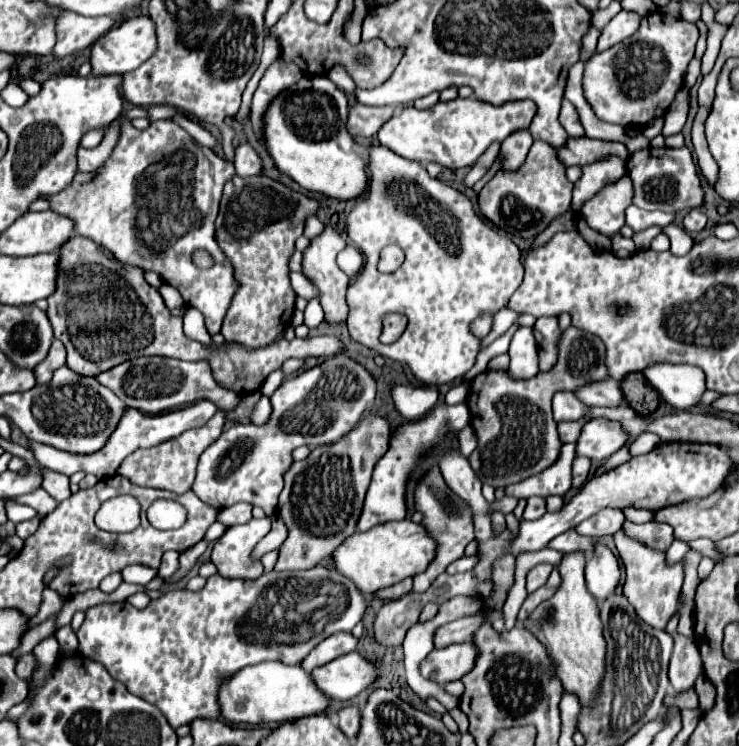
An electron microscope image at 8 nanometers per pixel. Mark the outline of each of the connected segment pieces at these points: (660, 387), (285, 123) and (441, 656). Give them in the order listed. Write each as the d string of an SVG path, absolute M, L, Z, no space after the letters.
M653 363L645 367L643 375L675 409L685 411L701 403L705 393L705 373L693 365Z
M303 75L265 109L263 147L275 167L307 191L337 199L361 197L367 187L367 167L363 157L353 149L355 139L345 129L347 115L347 97L327 75Z
M455 643L445 649L433 649L425 661L419 665L419 671L425 679L431 679L439 685L461 679L467 671L473 669L477 649L471 643Z

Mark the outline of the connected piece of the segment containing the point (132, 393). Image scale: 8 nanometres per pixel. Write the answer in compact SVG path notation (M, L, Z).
M139 357L125 361L117 367L111 367L109 371L103 371L95 377L101 385L111 389L121 401L125 401L129 407L141 411L141 413L163 413L171 411L173 407L191 405L199 399L213 401L215 395L215 379L211 377L209 365L205 361L189 363L189 361L177 361L169 357Z

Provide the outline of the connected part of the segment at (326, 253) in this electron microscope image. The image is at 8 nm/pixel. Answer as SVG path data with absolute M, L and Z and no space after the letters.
M331 227L311 241L311 247L303 253L303 273L319 287L319 303L325 313L335 313L335 319L347 319L345 293L349 287L349 277L337 267L335 257L345 247L345 241Z

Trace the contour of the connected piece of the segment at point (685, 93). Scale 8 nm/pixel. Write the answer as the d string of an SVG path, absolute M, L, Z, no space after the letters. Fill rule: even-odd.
M683 87L677 93L671 107L667 109L667 113L665 113L665 125L663 125L663 131L661 131L663 137L681 133L681 129L685 125L685 119L687 119L687 111L689 111L689 101L687 99L689 99L689 87Z

